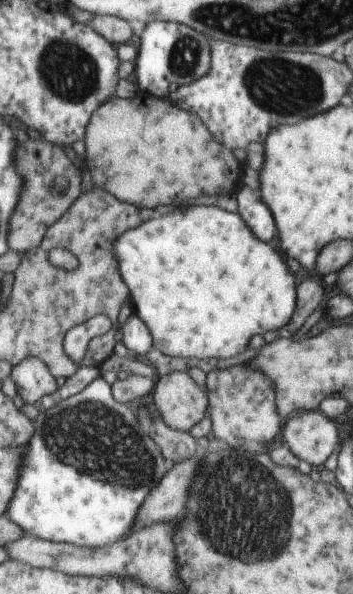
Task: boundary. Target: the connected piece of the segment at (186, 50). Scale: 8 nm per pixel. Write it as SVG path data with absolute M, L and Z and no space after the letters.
M149 21L139 36L140 45L135 59L134 81L139 91L159 99L169 98L171 90L189 85L209 73L211 67L210 37L182 23Z

